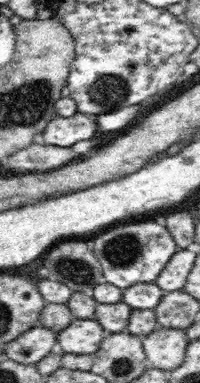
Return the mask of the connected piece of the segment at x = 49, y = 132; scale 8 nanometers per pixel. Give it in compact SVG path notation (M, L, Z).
M81 112L71 117L56 116L44 130L44 142L52 146L72 147L81 140L90 140L96 134L96 123Z

